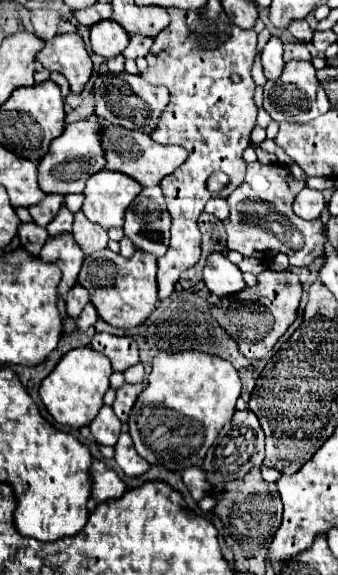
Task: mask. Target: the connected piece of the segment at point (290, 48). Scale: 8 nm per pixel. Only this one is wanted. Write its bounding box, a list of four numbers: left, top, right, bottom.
[283,41,311,61]

